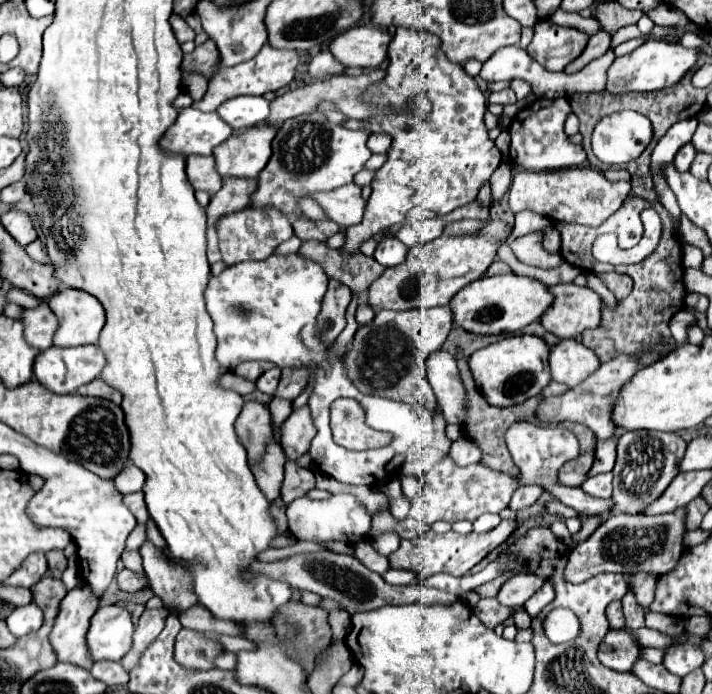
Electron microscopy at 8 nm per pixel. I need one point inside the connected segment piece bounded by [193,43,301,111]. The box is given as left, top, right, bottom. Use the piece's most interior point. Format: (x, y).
(271, 69)

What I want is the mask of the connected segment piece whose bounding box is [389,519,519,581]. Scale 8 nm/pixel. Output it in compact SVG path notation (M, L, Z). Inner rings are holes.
M501 519L501 523L487 533L461 535L461 533L455 533L455 531L447 531L445 535L435 535L433 531L427 531L425 535L421 535L417 539L401 541L401 547L395 553L389 555L389 561L391 561L393 569L415 571L419 575L419 581L425 581L429 575L441 573L441 571L455 575L455 577L461 577L471 567L475 567L481 559L485 559L493 549L497 549L501 543L505 543L513 535L517 525L519 525L517 519Z

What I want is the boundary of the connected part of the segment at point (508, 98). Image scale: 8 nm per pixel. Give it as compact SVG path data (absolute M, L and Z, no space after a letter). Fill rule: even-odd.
M503 89L499 93L491 93L491 97L489 97L489 103L501 103L501 105L509 105L515 101L517 101L517 97L515 97L513 89Z

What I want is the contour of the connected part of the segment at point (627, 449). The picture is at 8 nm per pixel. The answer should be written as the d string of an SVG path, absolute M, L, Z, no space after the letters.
M623 431L617 441L617 461L613 469L613 513L637 515L643 505L649 505L667 489L673 477L679 473L677 465L683 459L687 443L677 433L651 433L651 431Z

